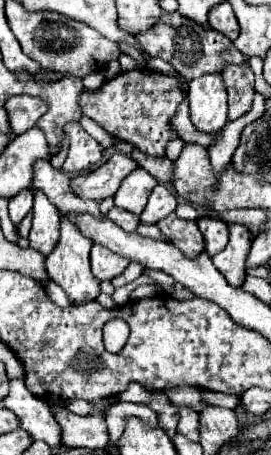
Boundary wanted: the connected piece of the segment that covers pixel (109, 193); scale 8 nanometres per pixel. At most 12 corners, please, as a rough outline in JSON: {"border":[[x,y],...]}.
{"border":[[115,153],[95,171],[71,179],[79,197],[113,197],[137,163]]}

